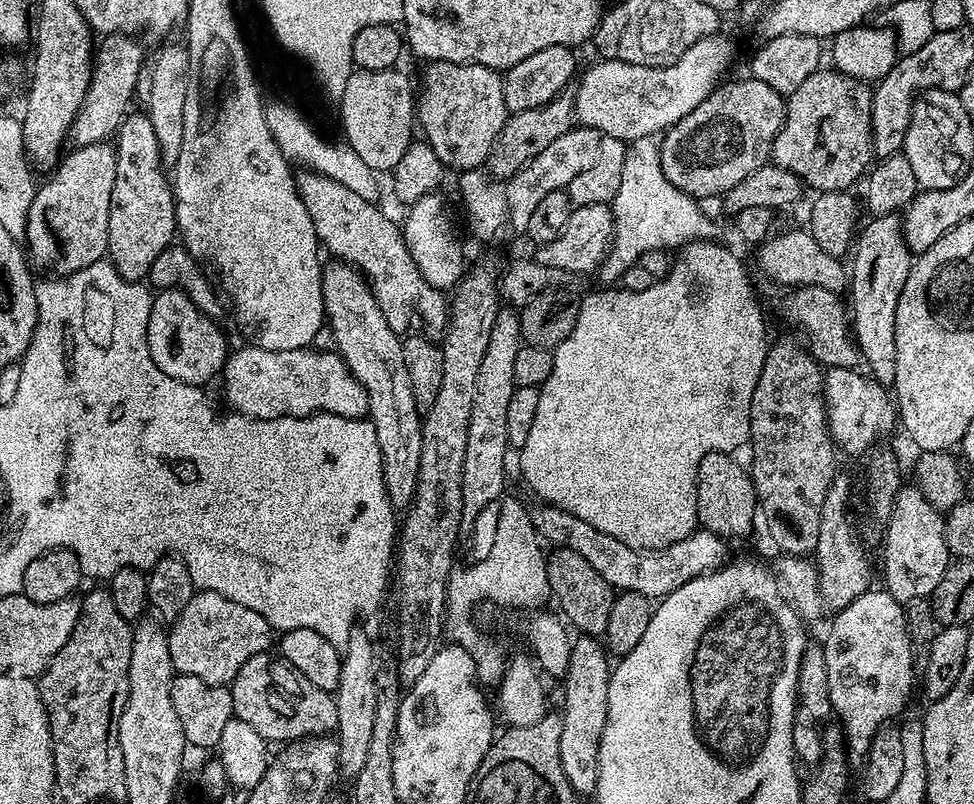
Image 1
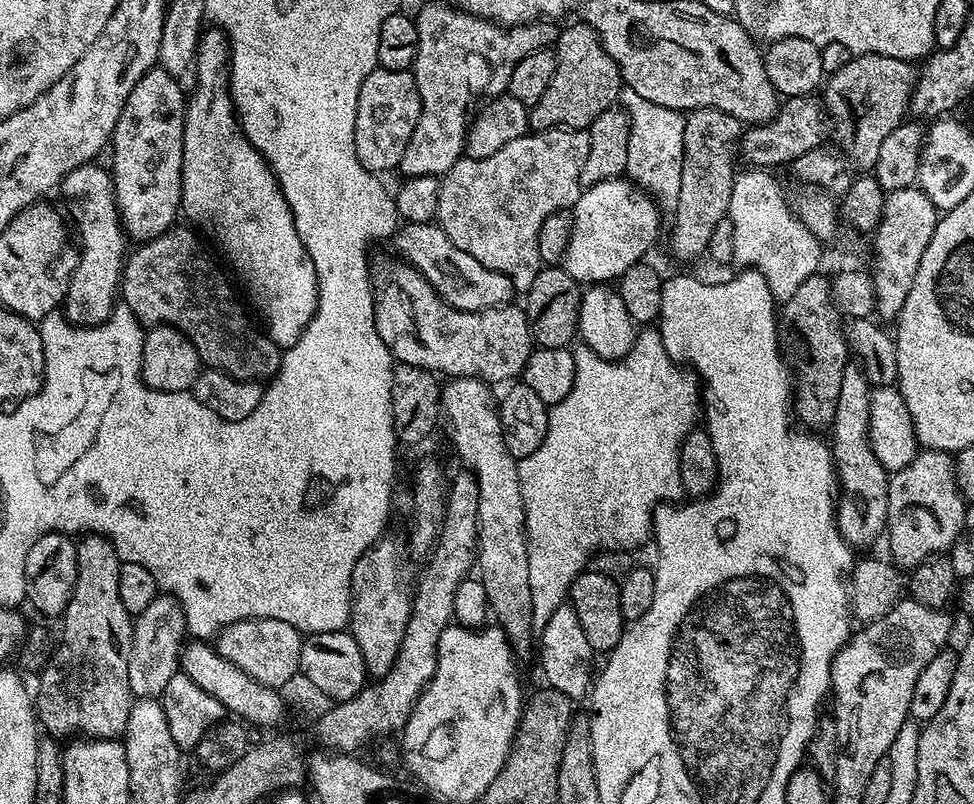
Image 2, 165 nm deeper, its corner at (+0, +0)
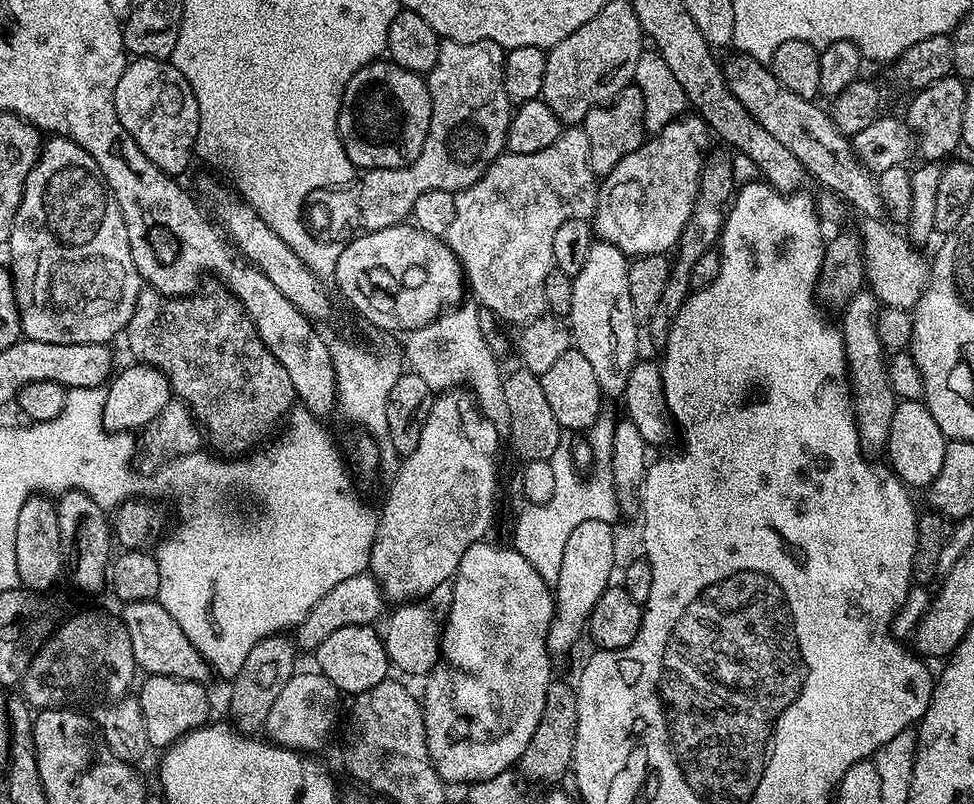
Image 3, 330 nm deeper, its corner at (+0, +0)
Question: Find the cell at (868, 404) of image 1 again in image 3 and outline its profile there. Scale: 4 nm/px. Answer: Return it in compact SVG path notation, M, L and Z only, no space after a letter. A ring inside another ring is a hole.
M900 400L897 403L894 418L890 421L886 460L903 484L912 490L927 489L942 470L942 458L946 458L947 445L948 440L942 430L938 430L938 422L934 422L930 410L923 402Z

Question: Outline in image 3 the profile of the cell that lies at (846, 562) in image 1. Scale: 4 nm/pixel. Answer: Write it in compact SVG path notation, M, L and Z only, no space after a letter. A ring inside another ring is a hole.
M862 290L843 305L844 321L839 321L838 324L848 360L848 378L852 381L852 409L856 412L860 451L865 454L883 453L887 449L890 421L894 418L894 410L898 403L888 377L886 349L878 336L876 325L881 308L880 301L871 290Z

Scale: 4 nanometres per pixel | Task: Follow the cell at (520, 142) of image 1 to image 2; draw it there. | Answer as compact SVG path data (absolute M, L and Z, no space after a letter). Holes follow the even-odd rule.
M577 22L559 33L554 45L556 53L556 69L554 78L550 78L550 86L546 86L546 94L531 105L528 113L528 126L532 132L545 132L551 128L587 129L588 125L598 118L607 108L619 101L622 91L620 71L606 54L596 31L586 23Z

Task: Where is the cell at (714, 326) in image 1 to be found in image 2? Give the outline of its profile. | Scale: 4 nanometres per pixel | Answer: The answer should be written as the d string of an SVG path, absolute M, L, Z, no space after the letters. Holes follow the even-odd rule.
M644 330L635 337L631 350L618 361L604 360L587 346L577 347L574 352L576 369L574 370L574 386L562 402L551 405L548 409L548 425L546 438L542 438L542 446L534 450L526 458L522 458L516 465L518 482L522 490L524 503L524 533L528 539L528 561L530 562L530 602L532 603L532 626L540 630L554 615L554 610L562 607L568 600L568 589L574 578L585 571L588 555L595 548L621 548L628 552L631 548L640 548L649 543L652 536L652 512L658 504L676 502L684 492L684 483L680 481L680 447L688 433L697 427L702 416L702 388L697 377L691 371L683 372L681 365L670 358L666 346L662 342L659 331Z

